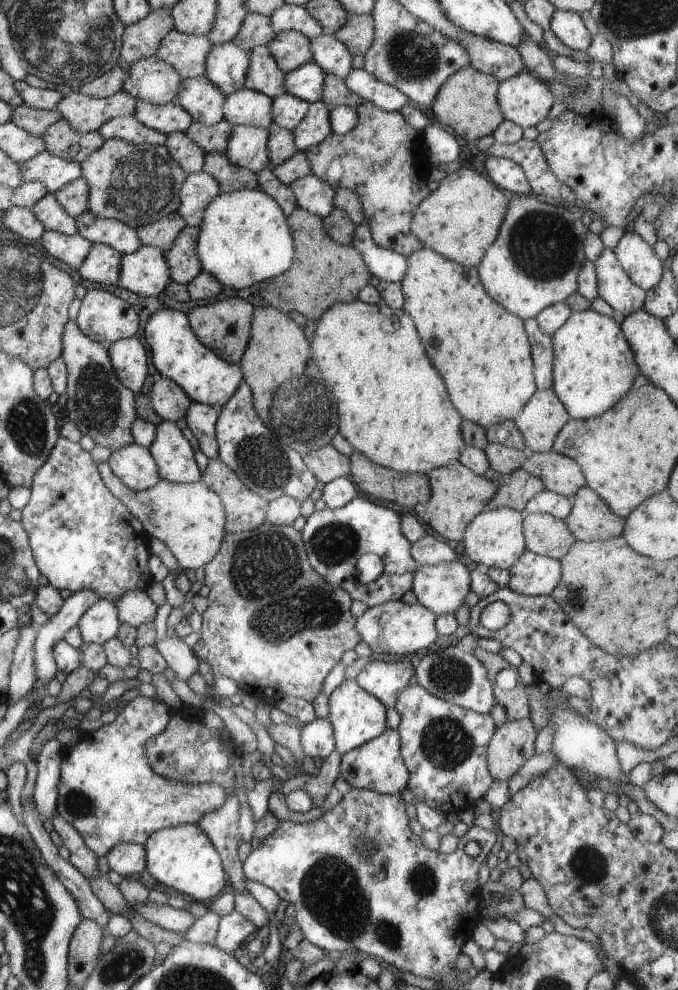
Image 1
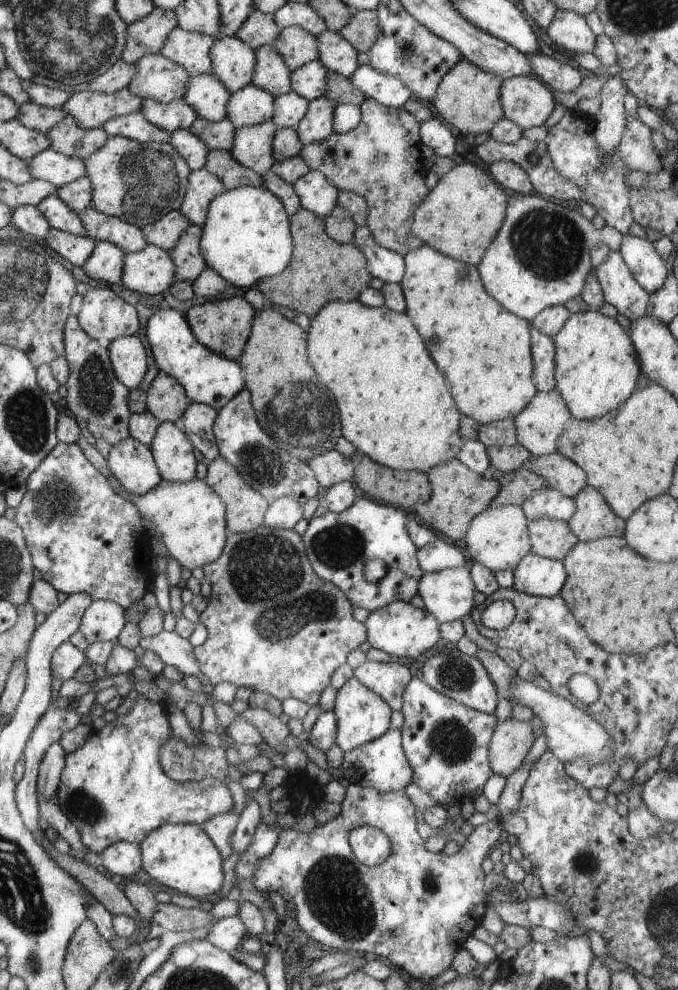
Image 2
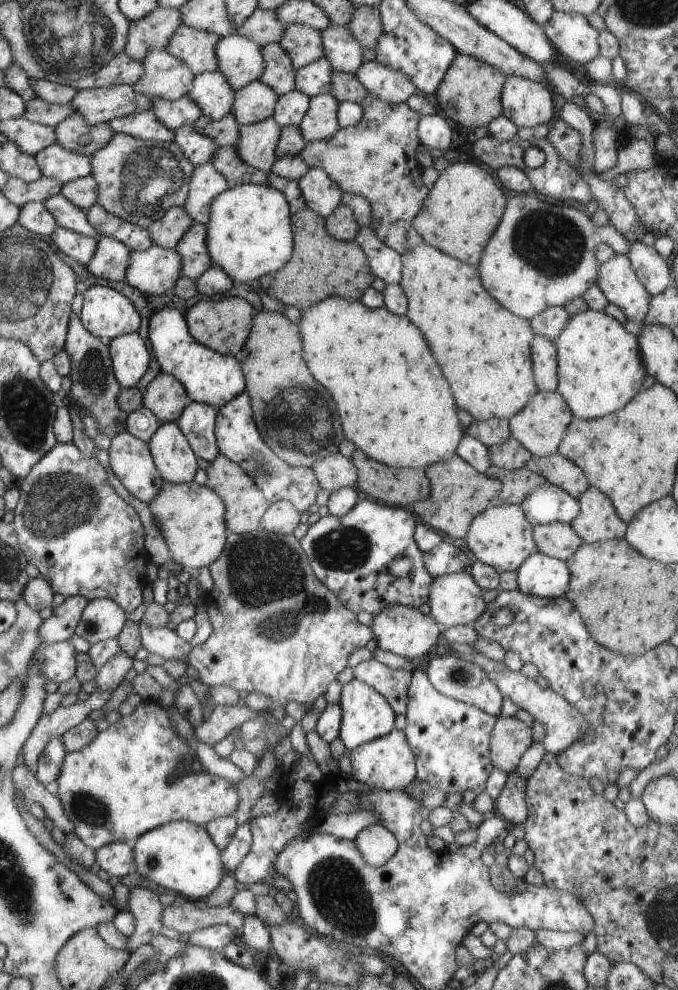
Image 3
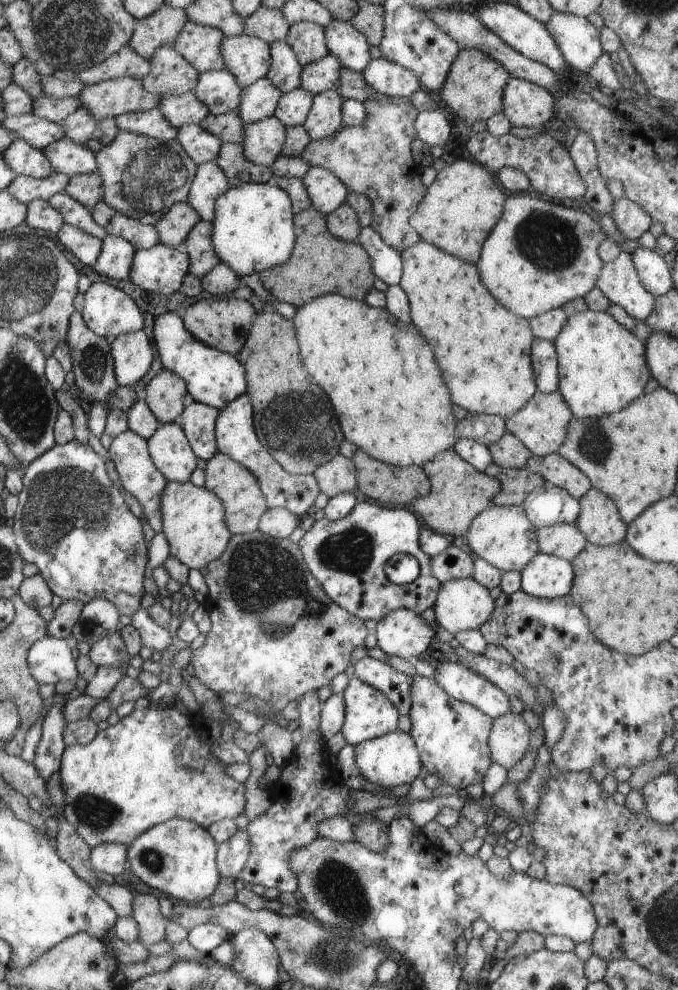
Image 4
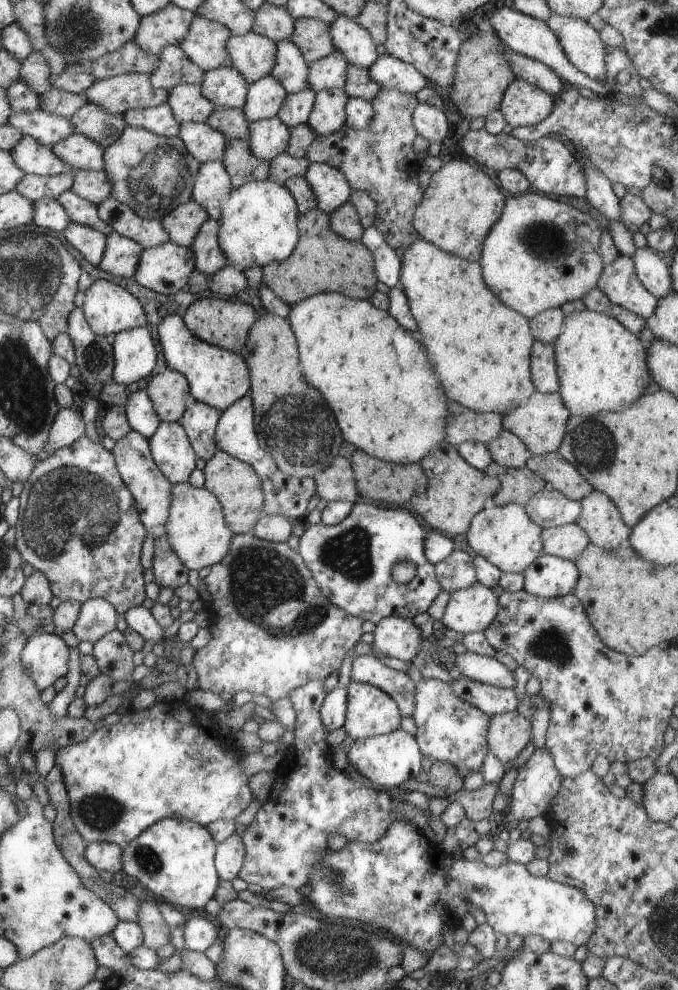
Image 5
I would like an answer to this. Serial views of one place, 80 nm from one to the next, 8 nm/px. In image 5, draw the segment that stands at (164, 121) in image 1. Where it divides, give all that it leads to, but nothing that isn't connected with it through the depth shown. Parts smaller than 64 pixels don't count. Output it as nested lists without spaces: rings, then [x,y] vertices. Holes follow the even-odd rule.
[[[179,84],[168,91],[166,104],[172,109],[176,120],[182,123],[205,123],[206,119],[214,112],[214,106],[203,94],[199,84]]]

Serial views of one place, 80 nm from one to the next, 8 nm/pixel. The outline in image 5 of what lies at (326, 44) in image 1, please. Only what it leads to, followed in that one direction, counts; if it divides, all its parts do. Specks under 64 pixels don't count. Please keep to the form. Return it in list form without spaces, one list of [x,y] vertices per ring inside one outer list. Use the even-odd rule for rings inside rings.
[[[340,15],[329,25],[329,33],[335,51],[343,54],[350,65],[369,69],[379,57],[375,40],[355,18]]]

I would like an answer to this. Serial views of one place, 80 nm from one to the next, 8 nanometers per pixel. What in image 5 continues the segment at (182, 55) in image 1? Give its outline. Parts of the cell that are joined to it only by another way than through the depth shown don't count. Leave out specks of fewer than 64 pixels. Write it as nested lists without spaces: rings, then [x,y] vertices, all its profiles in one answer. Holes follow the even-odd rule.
[[[196,13],[188,34],[178,46],[198,68],[204,72],[211,71],[231,66],[231,55],[226,50],[226,43],[231,36],[230,30],[224,25]]]

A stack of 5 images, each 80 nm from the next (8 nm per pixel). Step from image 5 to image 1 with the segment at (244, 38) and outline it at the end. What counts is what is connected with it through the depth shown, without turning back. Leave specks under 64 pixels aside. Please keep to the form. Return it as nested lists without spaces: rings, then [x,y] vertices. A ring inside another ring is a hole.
[[[232,41],[213,46],[205,60],[206,77],[225,96],[244,86],[249,67],[249,51]]]

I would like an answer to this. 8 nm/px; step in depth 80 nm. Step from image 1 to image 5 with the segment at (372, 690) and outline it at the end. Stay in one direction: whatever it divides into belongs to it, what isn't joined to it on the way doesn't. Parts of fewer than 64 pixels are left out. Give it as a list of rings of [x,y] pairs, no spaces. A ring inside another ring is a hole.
[[[371,653],[354,659],[351,680],[383,690],[394,699],[402,717],[412,716],[415,707],[415,683],[407,672],[384,665]]]

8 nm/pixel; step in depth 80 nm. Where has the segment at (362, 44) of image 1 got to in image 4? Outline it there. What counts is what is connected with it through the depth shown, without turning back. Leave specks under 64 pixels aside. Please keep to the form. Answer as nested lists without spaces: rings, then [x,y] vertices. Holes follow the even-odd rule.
[[[359,1],[359,9],[349,23],[361,32],[370,46],[379,46],[384,30],[384,9],[382,5],[373,5]]]

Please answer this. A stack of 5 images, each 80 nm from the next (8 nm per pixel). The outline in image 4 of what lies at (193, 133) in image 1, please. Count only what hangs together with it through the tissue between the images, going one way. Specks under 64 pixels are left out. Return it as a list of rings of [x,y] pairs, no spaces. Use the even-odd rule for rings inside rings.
[[[228,111],[226,114],[216,116],[208,113],[199,125],[210,134],[219,138],[222,143],[243,144],[243,122],[236,111]]]

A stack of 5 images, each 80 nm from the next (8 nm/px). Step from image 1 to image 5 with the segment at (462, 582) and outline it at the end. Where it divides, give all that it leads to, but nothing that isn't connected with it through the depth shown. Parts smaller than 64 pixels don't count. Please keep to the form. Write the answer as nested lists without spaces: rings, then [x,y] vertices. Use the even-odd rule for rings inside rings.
[[[476,581],[450,593],[441,621],[458,634],[483,632],[496,618],[498,607],[492,589]]]

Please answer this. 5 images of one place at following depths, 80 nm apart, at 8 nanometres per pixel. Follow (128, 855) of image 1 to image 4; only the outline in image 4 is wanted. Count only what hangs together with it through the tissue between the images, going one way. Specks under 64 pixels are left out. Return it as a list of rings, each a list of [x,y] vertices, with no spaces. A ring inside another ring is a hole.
[[[104,843],[95,846],[91,850],[90,864],[92,870],[100,870],[112,876],[122,874],[128,870],[130,863],[128,860],[128,847],[120,843]]]

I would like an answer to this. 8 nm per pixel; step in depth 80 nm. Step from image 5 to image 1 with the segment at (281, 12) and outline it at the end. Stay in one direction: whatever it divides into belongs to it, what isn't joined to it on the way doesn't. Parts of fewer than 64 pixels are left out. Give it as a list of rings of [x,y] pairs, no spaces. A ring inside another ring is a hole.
[[[248,13],[244,17],[238,34],[231,41],[245,51],[251,51],[257,46],[267,46],[275,34],[269,16]]]

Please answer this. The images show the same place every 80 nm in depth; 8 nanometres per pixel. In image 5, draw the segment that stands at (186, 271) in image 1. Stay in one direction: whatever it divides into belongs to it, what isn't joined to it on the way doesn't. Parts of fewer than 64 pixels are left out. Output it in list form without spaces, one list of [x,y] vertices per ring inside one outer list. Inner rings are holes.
[[[206,219],[199,226],[196,236],[189,248],[194,253],[195,269],[205,275],[214,274],[220,268],[230,264],[218,242],[220,223],[214,219]]]

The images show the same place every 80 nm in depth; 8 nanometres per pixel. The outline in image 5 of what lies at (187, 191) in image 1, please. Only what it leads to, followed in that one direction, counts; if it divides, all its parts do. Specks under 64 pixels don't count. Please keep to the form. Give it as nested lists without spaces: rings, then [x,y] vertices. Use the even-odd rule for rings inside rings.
[[[221,160],[202,163],[198,169],[191,199],[204,208],[210,219],[219,221],[221,204],[228,200],[233,186]]]

